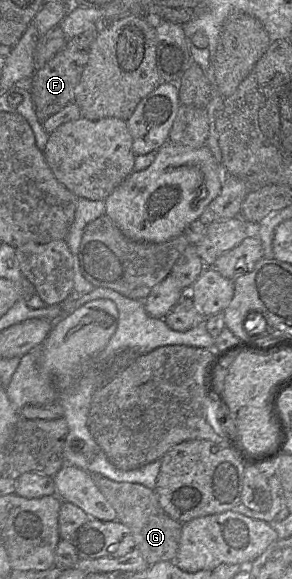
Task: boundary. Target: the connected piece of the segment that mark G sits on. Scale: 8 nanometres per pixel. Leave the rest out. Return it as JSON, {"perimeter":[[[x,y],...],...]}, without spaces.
{"perimeter":[[[90,473],[95,485],[117,513],[117,520],[126,525],[137,549],[147,563],[172,561],[177,555],[181,538],[182,523],[169,517],[160,506],[154,490],[139,483],[117,482],[98,473]]]}

